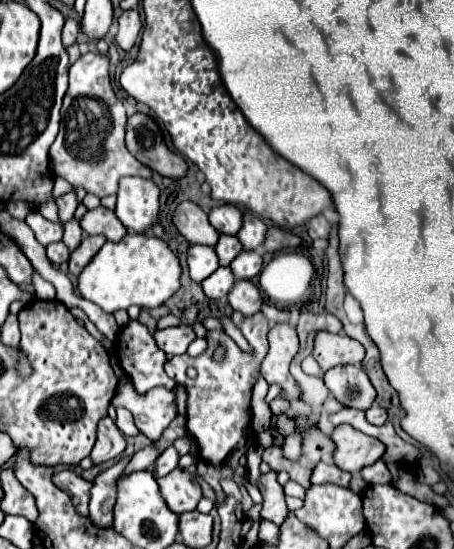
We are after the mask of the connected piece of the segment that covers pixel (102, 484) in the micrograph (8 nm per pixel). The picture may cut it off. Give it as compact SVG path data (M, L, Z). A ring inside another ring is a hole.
M125 456L95 478L93 490L91 490L91 502L89 502L89 518L93 520L93 524L111 526L113 504L115 504L115 496L117 496L115 480L119 478L119 474L123 474L123 470L127 468L129 462L131 462L131 456Z

